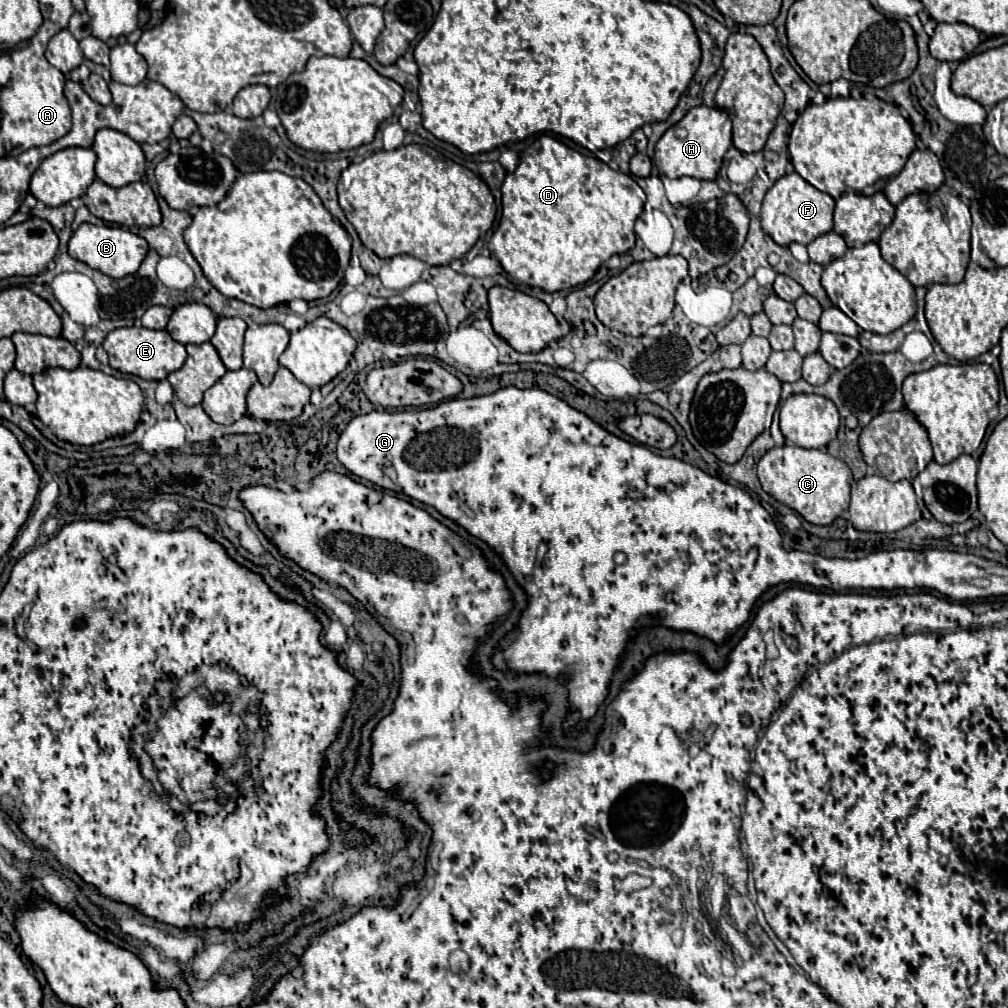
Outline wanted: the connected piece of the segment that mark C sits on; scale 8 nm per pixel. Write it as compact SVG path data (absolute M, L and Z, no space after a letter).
M795 444L771 448L759 460L757 476L769 496L797 510L811 524L829 526L843 510L849 508L849 490L853 480L851 470L843 460L823 450L807 450Z

